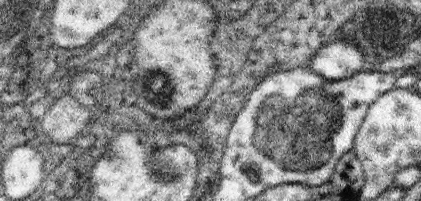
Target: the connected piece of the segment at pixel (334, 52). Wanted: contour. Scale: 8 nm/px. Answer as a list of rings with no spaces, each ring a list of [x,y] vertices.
[[[328,44],[318,50],[312,68],[323,78],[340,80],[357,74],[364,62],[362,52],[354,44]]]

